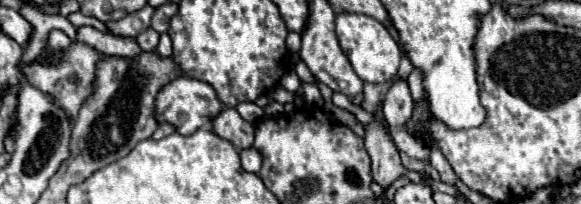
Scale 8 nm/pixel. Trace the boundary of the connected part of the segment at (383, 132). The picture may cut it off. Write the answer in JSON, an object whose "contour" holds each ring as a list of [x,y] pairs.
{"contour":[[[374,116],[372,122],[364,126],[364,144],[372,158],[372,176],[382,188],[390,186],[398,176],[408,176],[414,184],[422,182],[422,176],[418,172],[406,172],[400,162],[400,152],[390,136],[388,124],[384,120],[378,120]]]}

